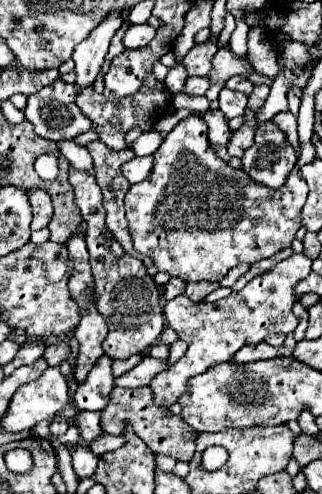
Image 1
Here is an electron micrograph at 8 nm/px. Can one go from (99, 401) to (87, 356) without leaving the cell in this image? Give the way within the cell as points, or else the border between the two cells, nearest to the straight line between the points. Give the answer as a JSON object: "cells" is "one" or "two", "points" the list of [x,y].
{"cells":"two","points":[[78,383],[84,382],[95,362],[98,362],[98,359],[104,353]]}

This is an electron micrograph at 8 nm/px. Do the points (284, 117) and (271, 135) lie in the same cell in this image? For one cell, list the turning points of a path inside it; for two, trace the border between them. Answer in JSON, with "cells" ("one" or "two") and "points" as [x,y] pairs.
{"cells":"two","points":[[272,120],[286,134],[287,142],[293,147],[293,150],[295,150],[295,152],[299,154]]}

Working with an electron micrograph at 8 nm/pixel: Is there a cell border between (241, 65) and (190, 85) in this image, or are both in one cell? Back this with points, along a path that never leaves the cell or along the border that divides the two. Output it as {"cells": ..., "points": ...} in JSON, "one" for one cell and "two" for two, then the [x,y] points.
{"cells":"two","points":[[205,95],[210,86],[210,80],[208,76]]}

